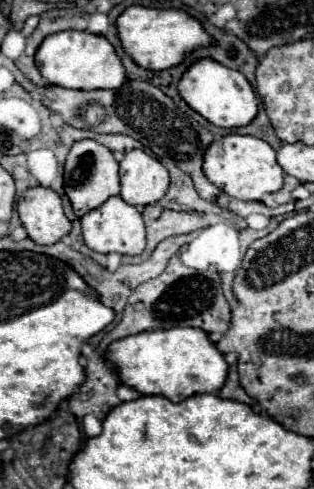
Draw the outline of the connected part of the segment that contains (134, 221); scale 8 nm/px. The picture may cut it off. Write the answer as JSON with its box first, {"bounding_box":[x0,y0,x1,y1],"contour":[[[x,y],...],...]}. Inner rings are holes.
{"bounding_box":[81,197,145,255],"contour":[[[121,197],[107,199],[101,207],[89,211],[81,217],[83,239],[85,245],[97,253],[123,253],[123,255],[139,255],[145,249],[145,223],[137,207],[125,203]]]}

